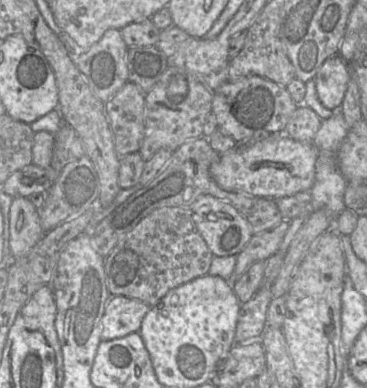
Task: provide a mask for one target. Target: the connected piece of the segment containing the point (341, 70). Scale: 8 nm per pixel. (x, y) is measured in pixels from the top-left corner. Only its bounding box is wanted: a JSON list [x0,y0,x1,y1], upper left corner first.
[314,54,350,110]

